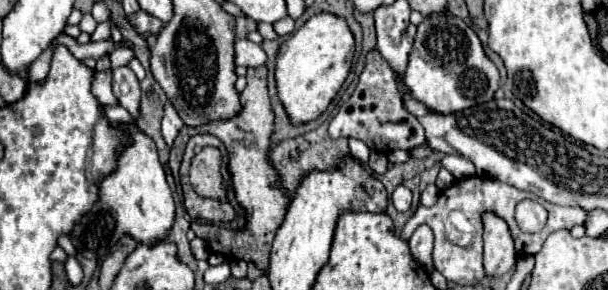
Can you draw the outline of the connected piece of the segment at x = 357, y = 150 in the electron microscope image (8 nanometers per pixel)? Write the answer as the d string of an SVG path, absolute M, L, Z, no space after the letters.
M351 138L351 140L349 140L349 148L351 148L351 156L359 158L361 162L367 162L367 160L369 160L369 148L367 148L365 142Z

